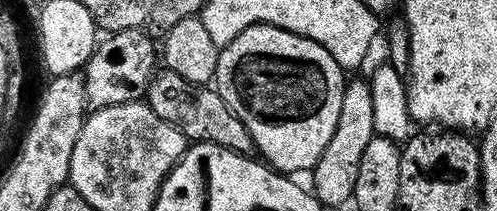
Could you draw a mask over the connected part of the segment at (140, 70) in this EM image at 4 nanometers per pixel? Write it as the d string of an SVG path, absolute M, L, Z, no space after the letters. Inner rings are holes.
M144 29L115 31L102 36L83 66L85 103L90 110L140 101L149 92L149 81L159 65L159 49Z

